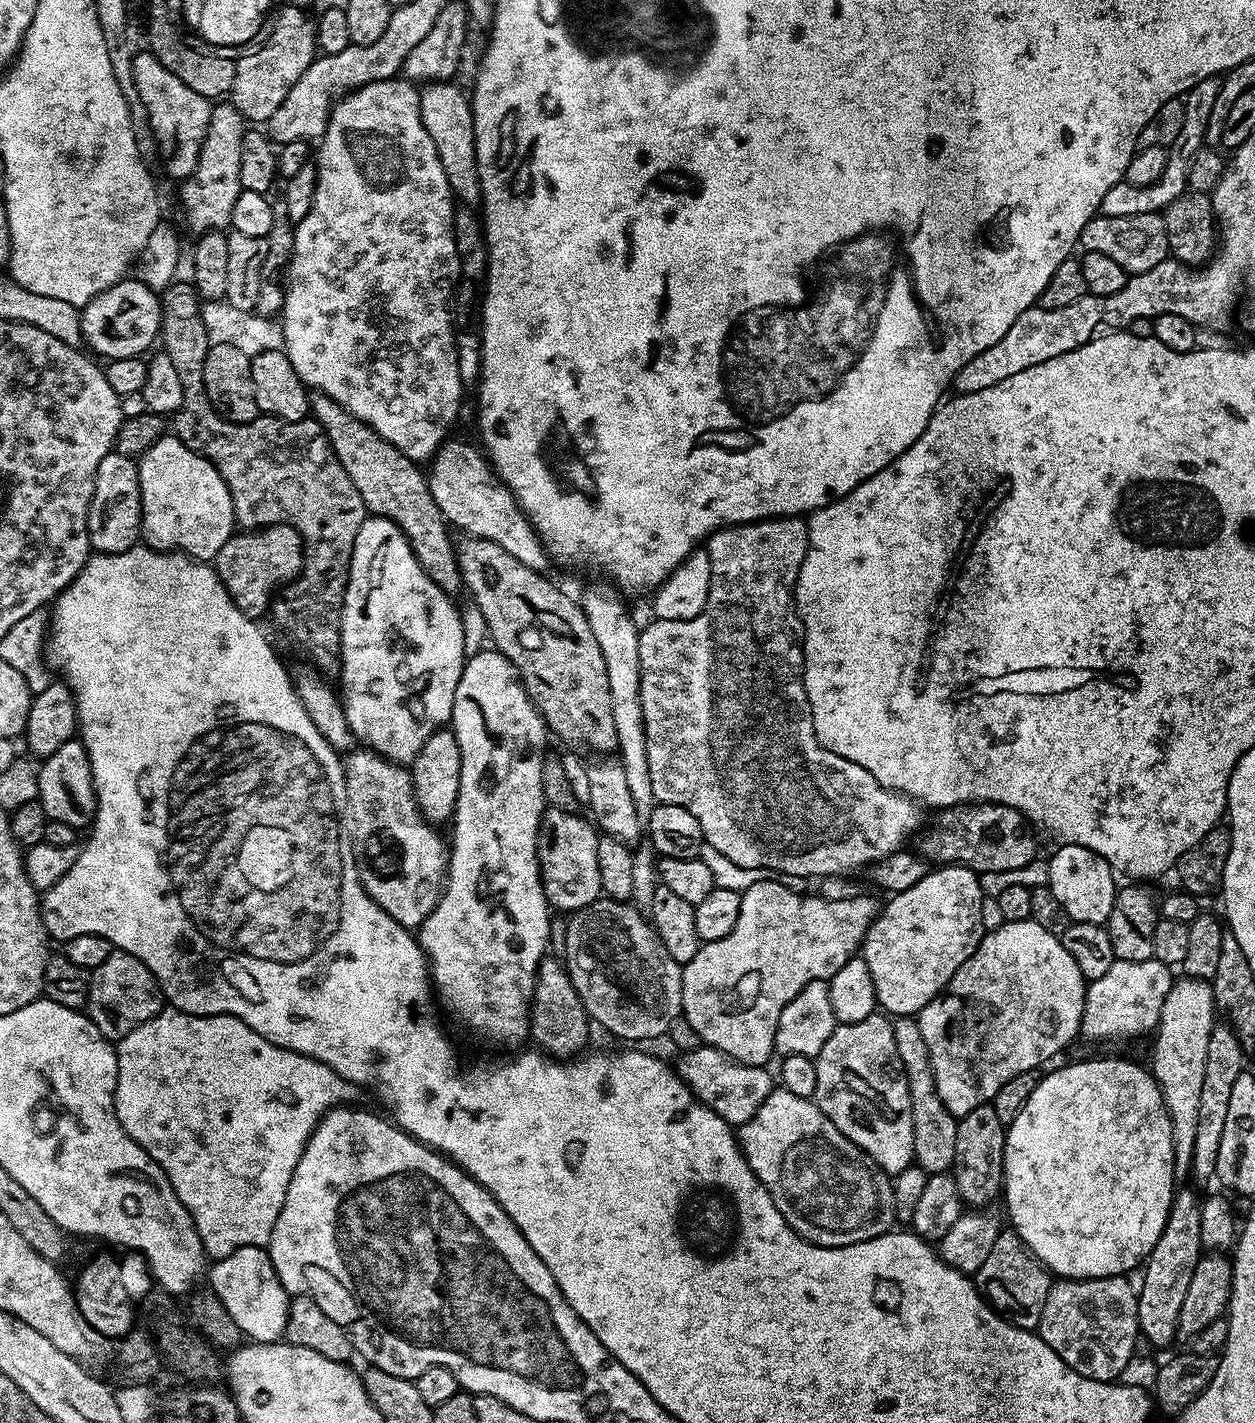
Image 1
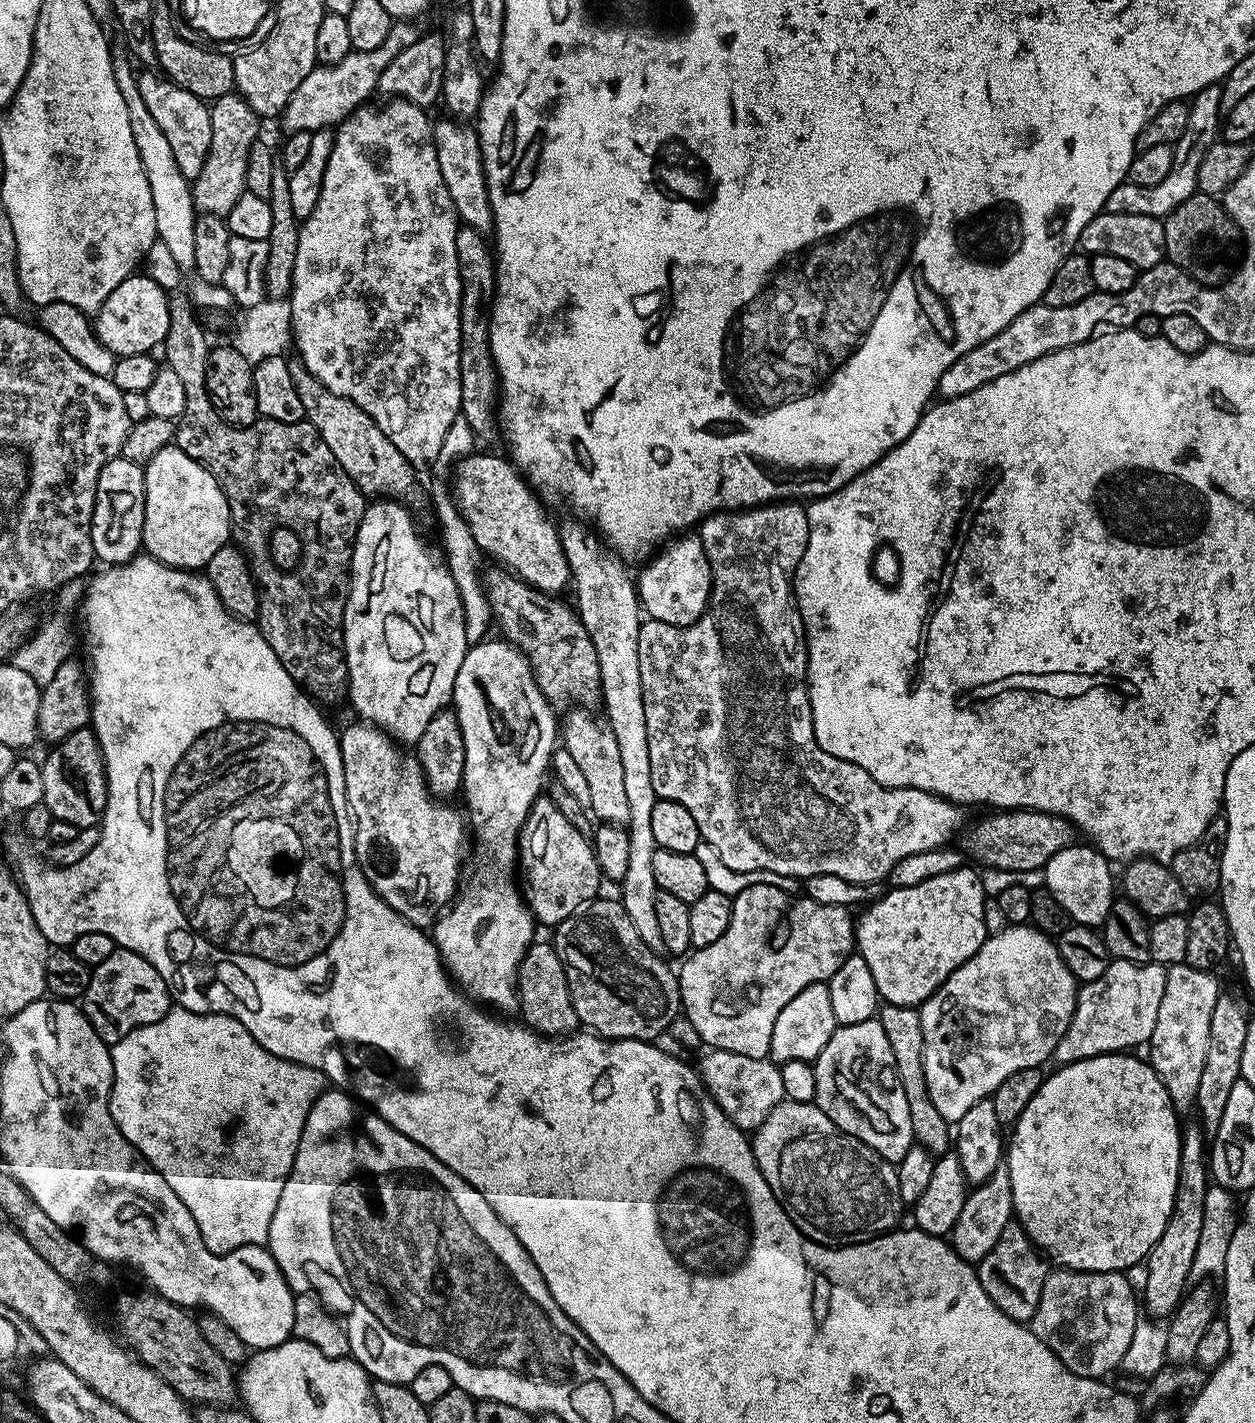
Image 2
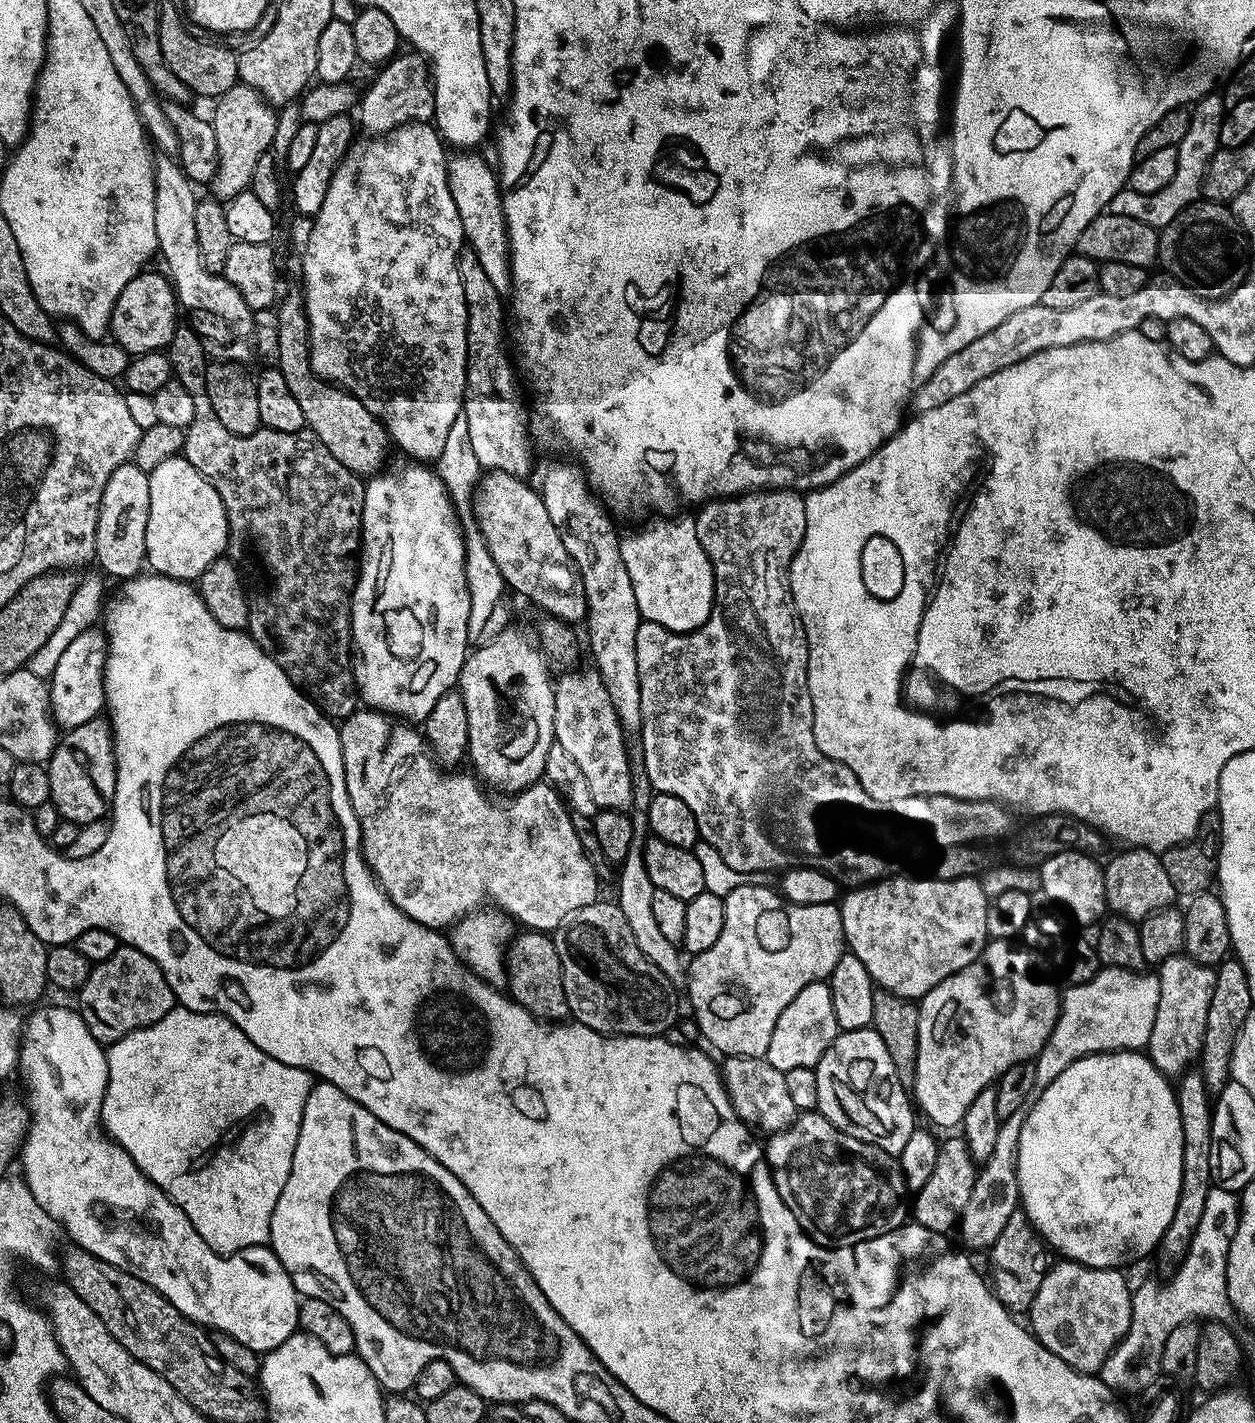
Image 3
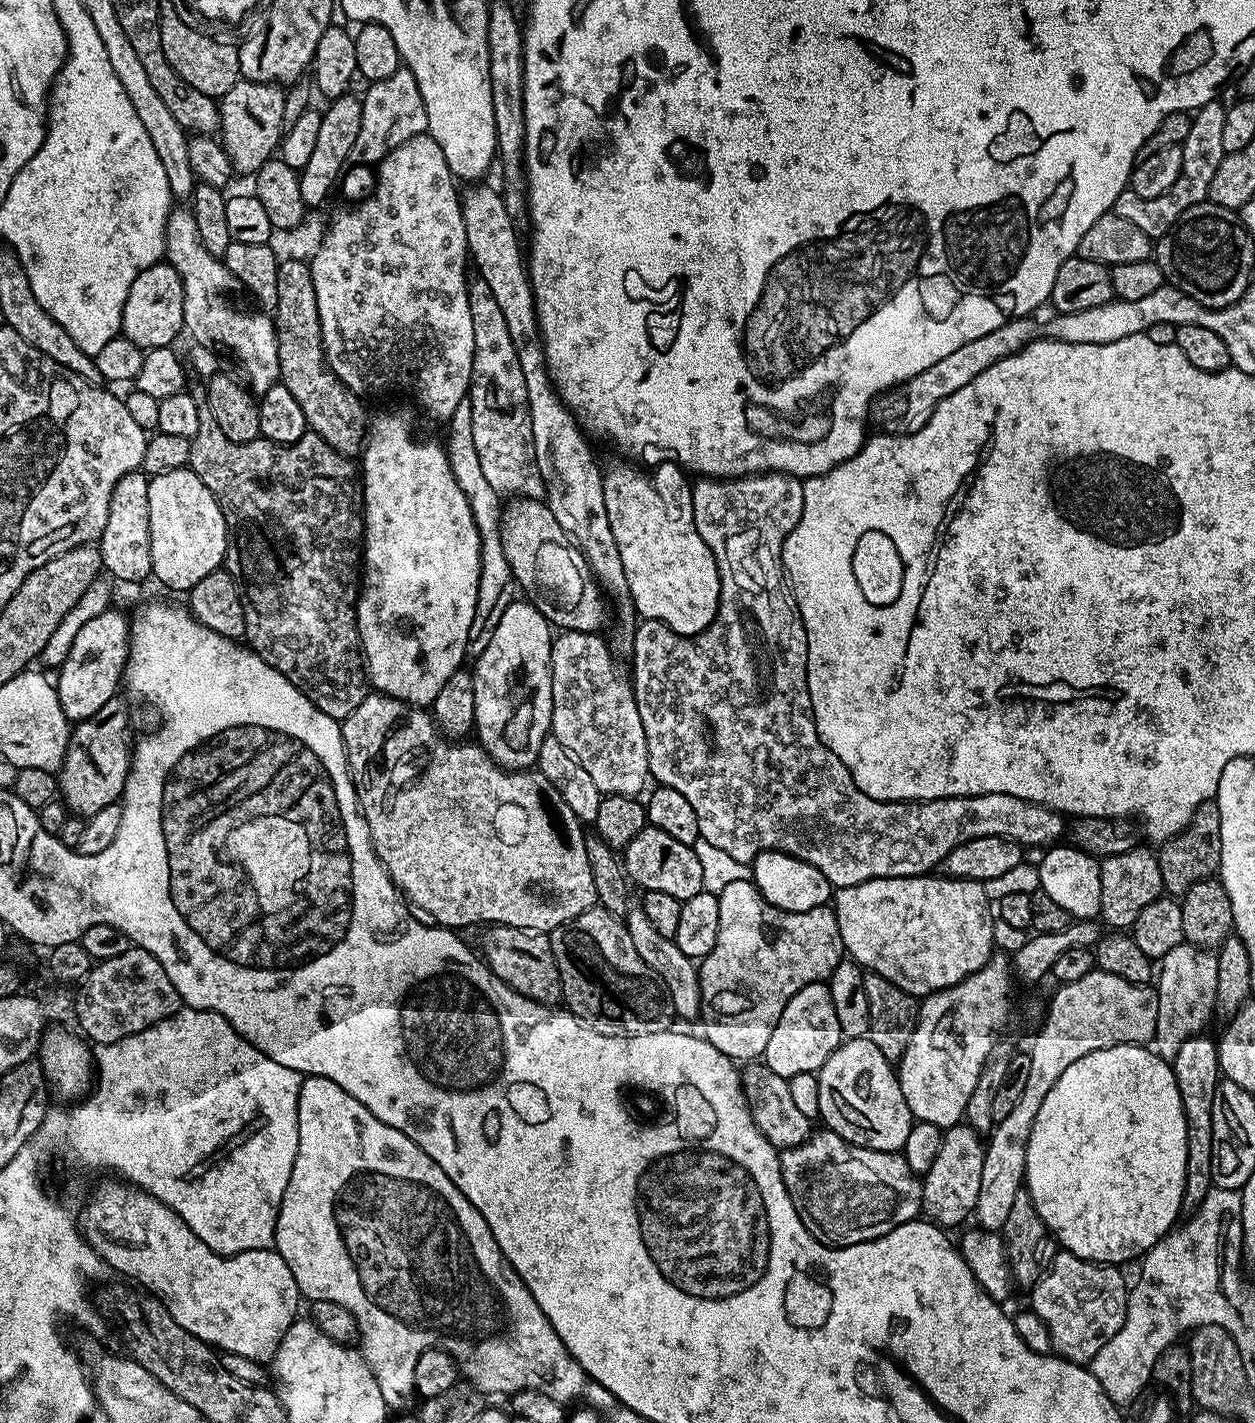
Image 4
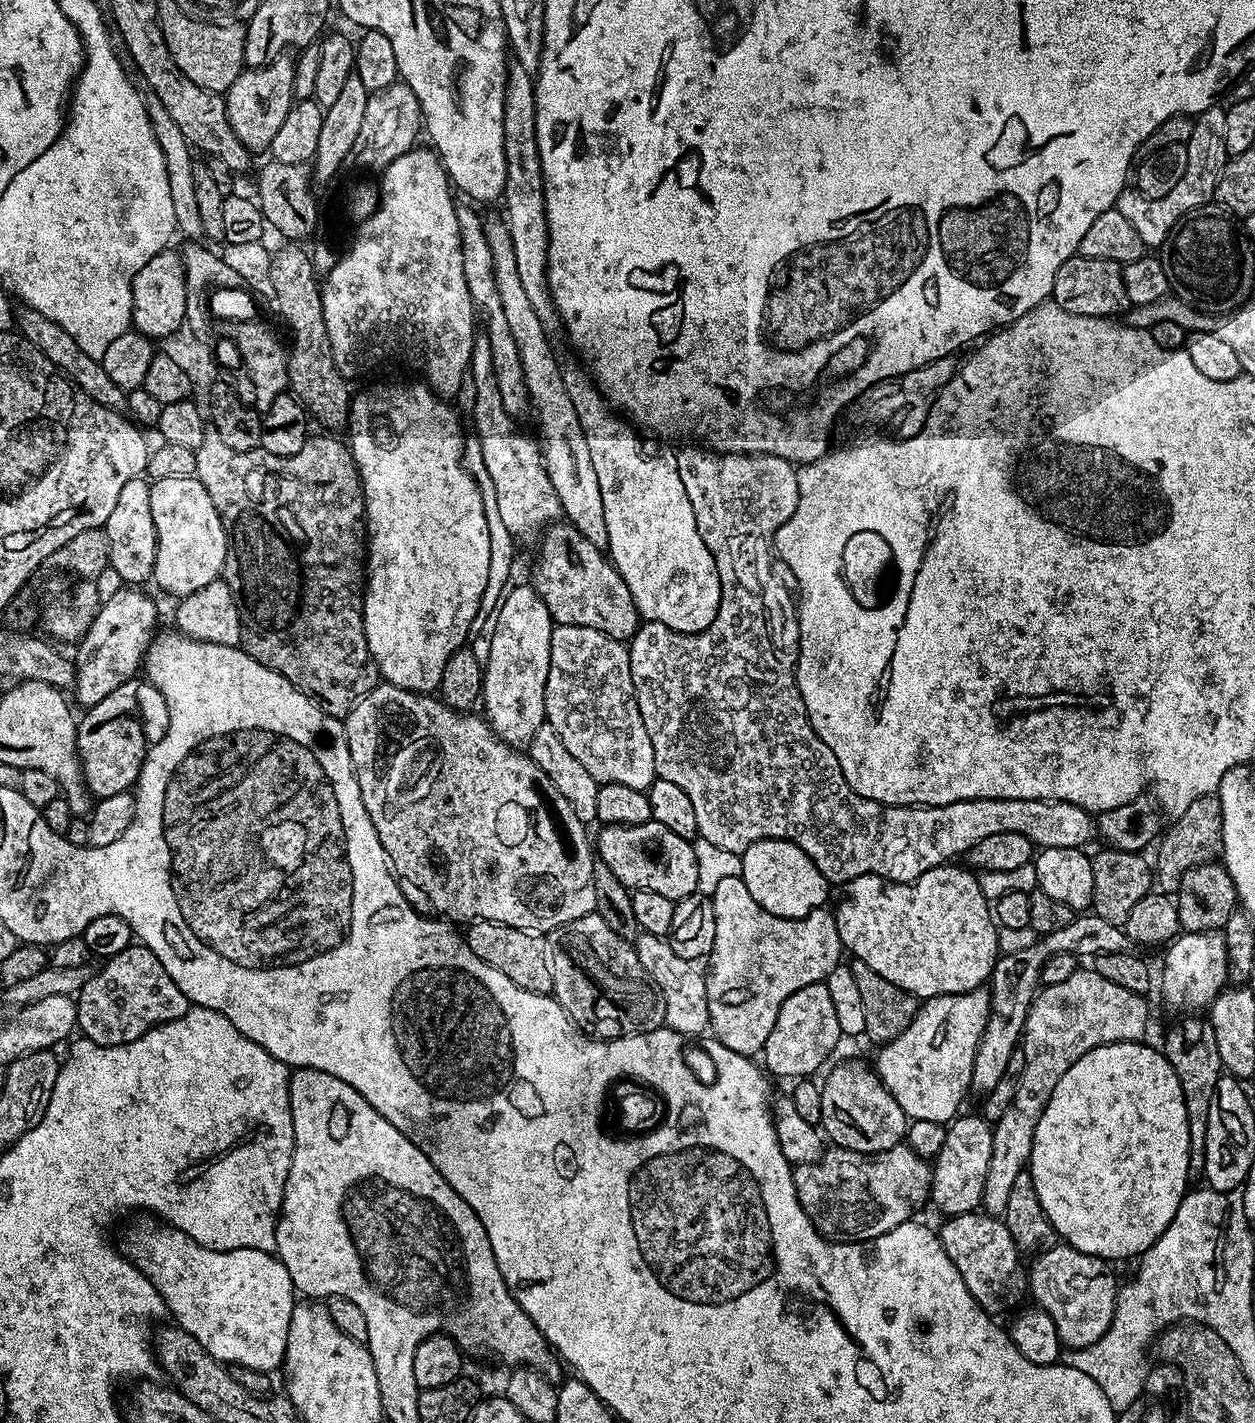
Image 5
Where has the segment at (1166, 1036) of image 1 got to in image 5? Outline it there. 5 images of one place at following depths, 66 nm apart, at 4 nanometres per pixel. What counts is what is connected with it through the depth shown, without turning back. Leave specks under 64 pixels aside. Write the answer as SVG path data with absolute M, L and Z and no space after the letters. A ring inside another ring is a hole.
M1223 931L1215 932L1184 932L1167 945L1168 953L1164 956L1164 973L1158 976L1158 992L1173 1008L1176 1014L1196 1014L1199 1008L1207 1009L1219 992L1224 991L1228 979L1228 955Z

